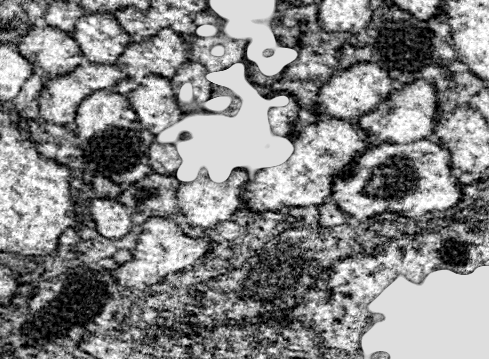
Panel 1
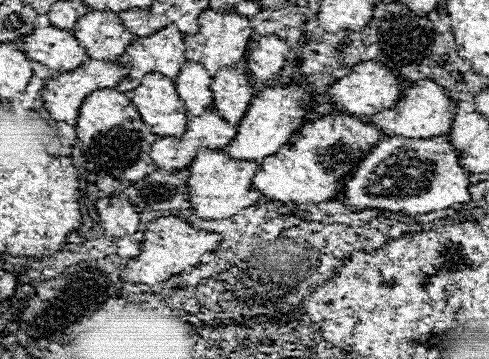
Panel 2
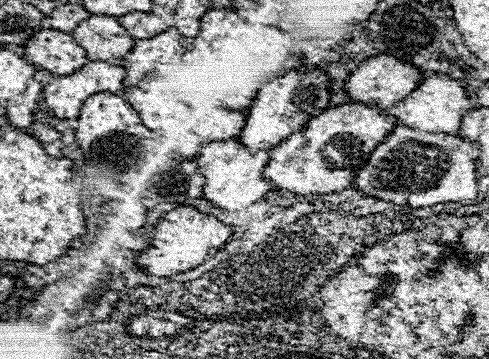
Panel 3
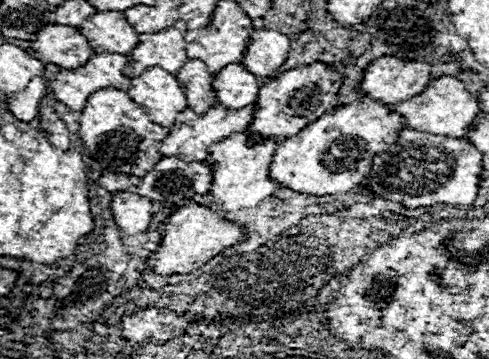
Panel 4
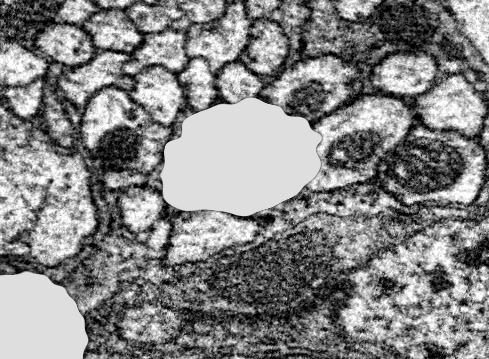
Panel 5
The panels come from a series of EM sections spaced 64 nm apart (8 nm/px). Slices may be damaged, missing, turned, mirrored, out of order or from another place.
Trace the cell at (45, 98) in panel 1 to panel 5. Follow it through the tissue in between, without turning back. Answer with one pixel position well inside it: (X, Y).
(105, 70)

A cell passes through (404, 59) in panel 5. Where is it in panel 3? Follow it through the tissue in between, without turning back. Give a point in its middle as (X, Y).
(383, 80)

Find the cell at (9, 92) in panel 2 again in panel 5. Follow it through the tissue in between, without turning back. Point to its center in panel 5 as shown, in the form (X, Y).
(14, 65)

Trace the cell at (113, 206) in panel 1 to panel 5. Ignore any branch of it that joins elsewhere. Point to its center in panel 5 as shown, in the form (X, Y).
(142, 209)

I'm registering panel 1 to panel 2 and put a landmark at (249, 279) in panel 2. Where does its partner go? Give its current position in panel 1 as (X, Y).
(249, 279)

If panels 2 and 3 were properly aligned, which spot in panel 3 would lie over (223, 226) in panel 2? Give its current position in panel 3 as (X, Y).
(225, 222)

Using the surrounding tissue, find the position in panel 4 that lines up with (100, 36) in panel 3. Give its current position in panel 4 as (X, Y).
(103, 32)

